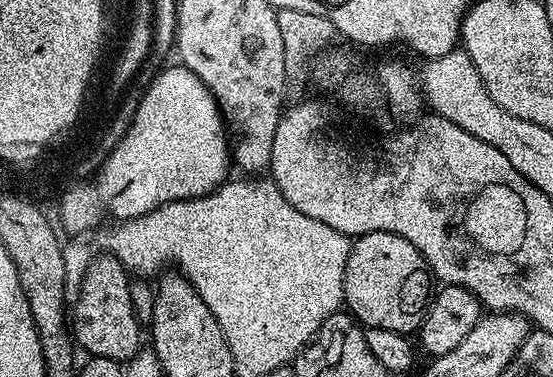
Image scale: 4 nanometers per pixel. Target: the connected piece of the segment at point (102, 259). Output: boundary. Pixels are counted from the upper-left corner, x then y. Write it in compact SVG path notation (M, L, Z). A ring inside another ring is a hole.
M110 253L96 254L87 264L87 272L83 275L83 282L77 288L79 300L73 303L73 339L80 348L87 350L88 356L109 357L120 361L130 361L140 350L139 331L141 324L133 313L133 301L129 301L129 278L127 268L122 267Z

